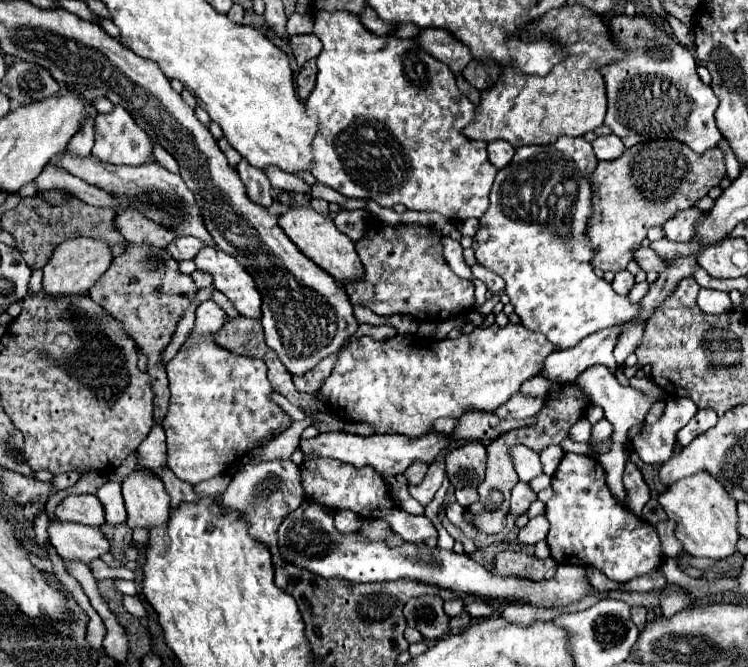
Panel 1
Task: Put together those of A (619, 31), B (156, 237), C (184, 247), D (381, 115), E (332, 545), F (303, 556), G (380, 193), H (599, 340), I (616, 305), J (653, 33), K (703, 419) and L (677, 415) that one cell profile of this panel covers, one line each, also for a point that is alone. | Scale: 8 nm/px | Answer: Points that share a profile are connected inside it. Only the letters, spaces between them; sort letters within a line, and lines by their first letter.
A J
B
C
D G
E F
H
I
K
L

